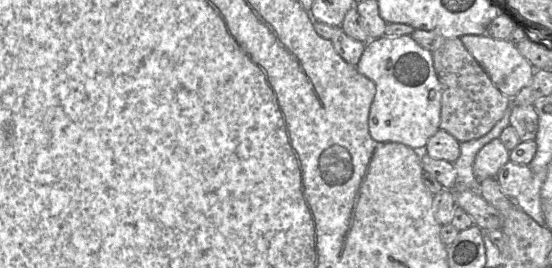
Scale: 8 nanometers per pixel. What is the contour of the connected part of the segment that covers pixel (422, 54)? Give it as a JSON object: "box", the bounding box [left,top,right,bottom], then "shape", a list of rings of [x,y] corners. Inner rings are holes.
{"box":[355,35,441,151],"shape":[[[411,35],[382,36],[366,43],[355,67],[376,86],[368,118],[371,137],[378,142],[398,142],[423,151],[429,138],[440,129],[441,119],[441,83],[434,69],[432,52],[420,46]]]}

